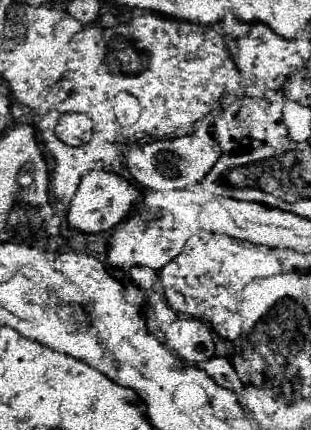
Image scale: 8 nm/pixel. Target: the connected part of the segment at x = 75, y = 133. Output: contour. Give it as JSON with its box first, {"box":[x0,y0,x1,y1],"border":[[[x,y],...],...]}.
{"box":[55,114,93,146],"border":[[[67,114],[55,126],[55,138],[67,146],[81,146],[93,136],[93,124],[83,114]]]}

